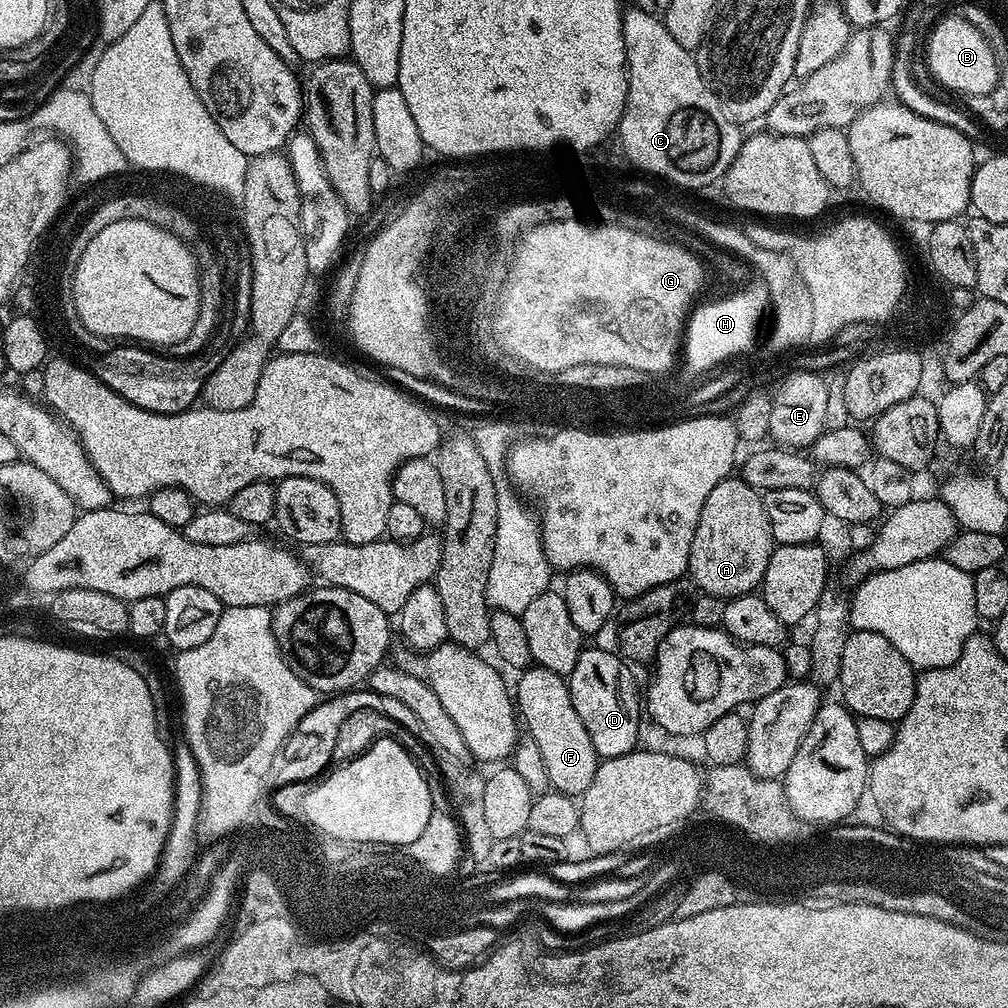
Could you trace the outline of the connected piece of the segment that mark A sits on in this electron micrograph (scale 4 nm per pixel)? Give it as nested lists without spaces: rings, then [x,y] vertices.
[[[729,478],[710,490],[702,514],[698,514],[694,542],[690,542],[687,575],[701,593],[718,596],[725,602],[733,596],[746,596],[763,585],[773,547],[763,495],[744,479]]]

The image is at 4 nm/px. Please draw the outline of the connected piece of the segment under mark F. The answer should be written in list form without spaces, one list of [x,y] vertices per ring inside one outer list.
[[[529,666],[519,673],[520,681],[514,684],[514,703],[519,719],[528,727],[527,735],[538,746],[542,762],[546,762],[548,783],[553,789],[573,798],[583,796],[586,786],[594,782],[598,757],[574,702],[570,702],[565,677],[539,666]]]

